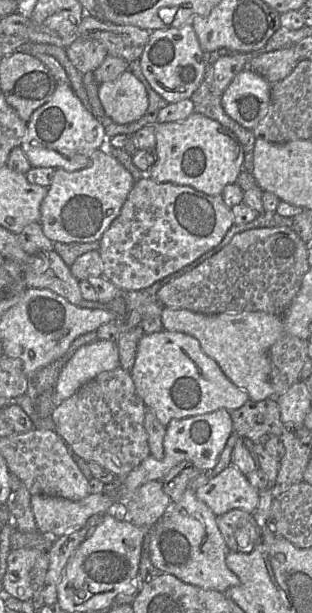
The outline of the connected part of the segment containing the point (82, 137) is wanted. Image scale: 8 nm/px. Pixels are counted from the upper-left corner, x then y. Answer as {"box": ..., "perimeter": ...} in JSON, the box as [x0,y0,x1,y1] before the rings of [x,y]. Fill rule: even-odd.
{"box":[21,84,106,172],"perimeter":[[[57,84],[51,98],[27,122],[21,148],[32,167],[74,172],[91,165],[91,155],[106,141],[103,125],[87,110],[69,84]]]}

